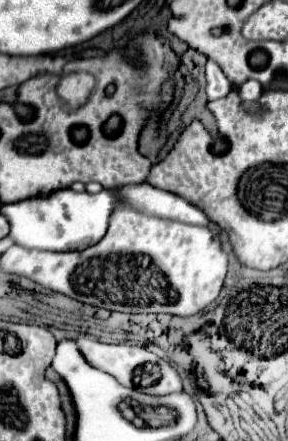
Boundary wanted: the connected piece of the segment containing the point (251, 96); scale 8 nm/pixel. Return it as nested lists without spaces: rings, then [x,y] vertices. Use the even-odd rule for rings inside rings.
[[[245,81],[241,87],[237,87],[237,91],[239,91],[241,99],[243,99],[243,107],[247,107],[247,109],[251,109],[251,111],[255,111],[257,99],[259,99],[259,97],[261,97],[261,93],[263,93],[261,83],[257,83],[257,81]]]

